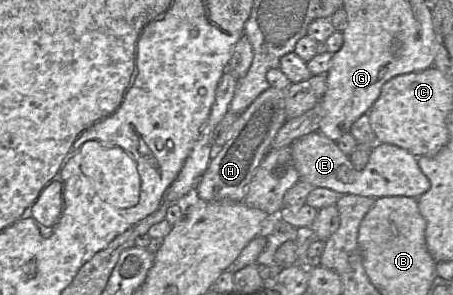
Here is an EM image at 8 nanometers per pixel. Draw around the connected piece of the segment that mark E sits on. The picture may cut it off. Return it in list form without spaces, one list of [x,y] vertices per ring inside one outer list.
[[[319,131],[304,135],[291,144],[292,159],[300,180],[314,187],[328,188],[340,195],[355,194],[380,198],[386,196],[407,196],[418,198],[427,192],[431,183],[421,171],[418,159],[407,150],[393,144],[377,142],[362,170],[356,170],[349,156],[345,155],[335,141]]]

